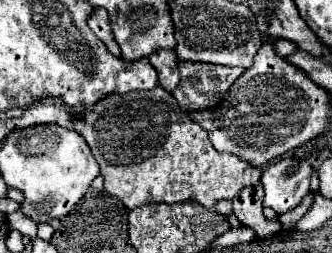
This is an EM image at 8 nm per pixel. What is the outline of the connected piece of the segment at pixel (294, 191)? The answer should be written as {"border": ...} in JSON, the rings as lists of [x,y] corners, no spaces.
{"border":[[[280,159],[270,163],[260,181],[264,187],[264,207],[272,207],[278,213],[292,211],[310,191],[310,175],[312,167],[306,161]]]}

